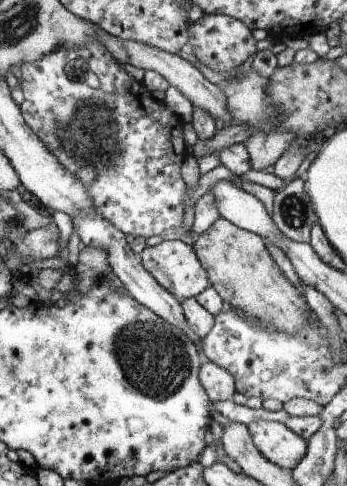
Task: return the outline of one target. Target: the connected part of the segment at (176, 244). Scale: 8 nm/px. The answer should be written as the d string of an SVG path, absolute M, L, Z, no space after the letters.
M168 237L157 245L145 248L139 255L144 268L156 279L156 282L183 300L196 297L210 286L207 270L204 270L192 244L186 244L177 237Z

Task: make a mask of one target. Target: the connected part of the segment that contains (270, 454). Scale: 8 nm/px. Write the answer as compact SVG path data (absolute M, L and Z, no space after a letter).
M258 420L248 428L260 452L285 469L292 470L307 453L307 440L294 434L283 422Z

